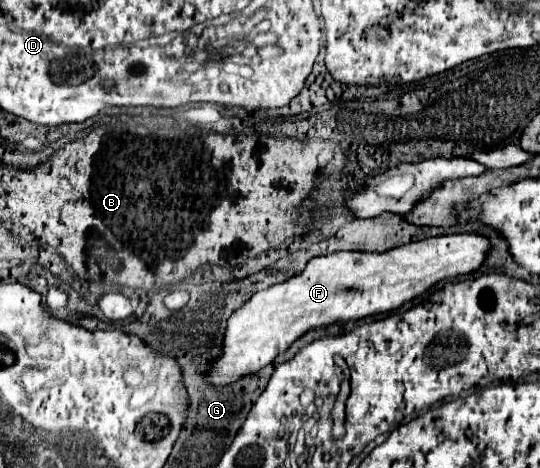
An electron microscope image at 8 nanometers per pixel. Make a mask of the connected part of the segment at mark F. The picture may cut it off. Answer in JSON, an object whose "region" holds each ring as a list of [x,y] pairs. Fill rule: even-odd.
{"region":[[[457,233],[429,237],[385,253],[335,251],[331,255],[315,257],[307,263],[307,269],[301,275],[259,291],[231,315],[223,355],[213,363],[207,381],[223,387],[239,381],[247,373],[257,373],[269,365],[277,353],[283,353],[295,339],[313,327],[327,327],[335,321],[357,321],[367,315],[393,311],[447,277],[477,271],[487,249],[489,241],[485,237]]]}

